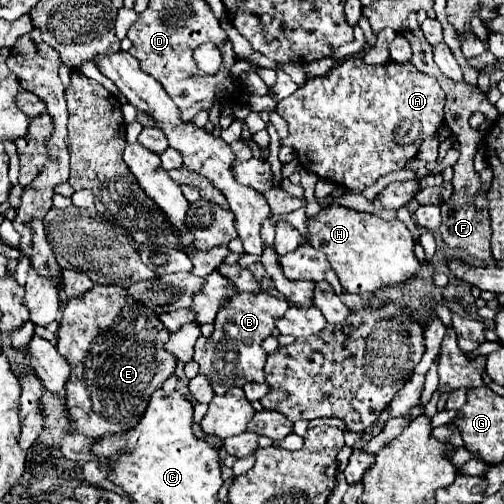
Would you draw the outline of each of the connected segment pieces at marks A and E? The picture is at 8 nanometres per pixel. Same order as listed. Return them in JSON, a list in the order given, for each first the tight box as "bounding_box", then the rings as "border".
[{"bounding_box":[278,59,444,193],"border":[[[346,59],[342,65],[338,65],[336,69],[332,69],[330,73],[322,75],[322,77],[316,77],[316,79],[308,79],[296,93],[292,93],[290,97],[282,99],[278,103],[278,113],[288,121],[290,125],[290,135],[286,137],[286,145],[294,147],[296,151],[296,159],[312,173],[316,173],[318,177],[322,179],[328,179],[328,181],[334,181],[338,185],[344,185],[350,193],[360,193],[364,187],[368,185],[374,185],[378,181],[378,177],[382,175],[388,175],[392,171],[400,171],[404,169],[404,165],[418,153],[422,141],[426,137],[436,137],[438,135],[438,129],[444,125],[444,119],[442,119],[442,109],[444,109],[444,91],[442,87],[438,85],[436,79],[432,79],[430,75],[424,75],[420,71],[416,71],[416,67],[412,67],[412,63],[386,63],[386,65],[366,65],[362,59]]]},{"bounding_box":[56,285,176,465],"border":[[[94,285],[64,303],[56,349],[68,359],[72,369],[66,407],[74,433],[62,441],[62,455],[80,465],[94,459],[90,445],[96,439],[132,429],[144,413],[150,395],[176,369],[176,357],[164,351],[170,331],[154,309],[128,299],[126,293],[126,287]]]}]

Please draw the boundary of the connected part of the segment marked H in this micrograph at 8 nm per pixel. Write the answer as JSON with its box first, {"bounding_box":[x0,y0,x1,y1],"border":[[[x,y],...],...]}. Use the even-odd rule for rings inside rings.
{"bounding_box":[308,203,422,295],"border":[[[332,203],[314,219],[308,219],[310,245],[326,253],[340,285],[348,293],[366,295],[384,287],[408,283],[422,263],[414,255],[414,239],[406,225],[398,219],[384,221],[376,215],[354,211],[350,207]]]}

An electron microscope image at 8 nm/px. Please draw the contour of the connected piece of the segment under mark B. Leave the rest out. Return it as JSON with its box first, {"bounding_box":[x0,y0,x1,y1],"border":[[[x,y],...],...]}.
{"bounding_box":[194,291,290,395],"border":[[[264,291],[234,295],[232,299],[228,299],[224,307],[220,307],[216,315],[216,323],[214,323],[214,333],[210,337],[200,337],[194,347],[194,359],[200,363],[200,373],[204,373],[210,379],[216,393],[224,395],[230,387],[244,387],[244,383],[264,383],[266,381],[264,379],[264,359],[268,357],[268,353],[262,349],[262,341],[270,337],[270,333],[274,331],[274,321],[280,319],[288,311],[288,307],[290,303],[286,299],[278,299]]]}

